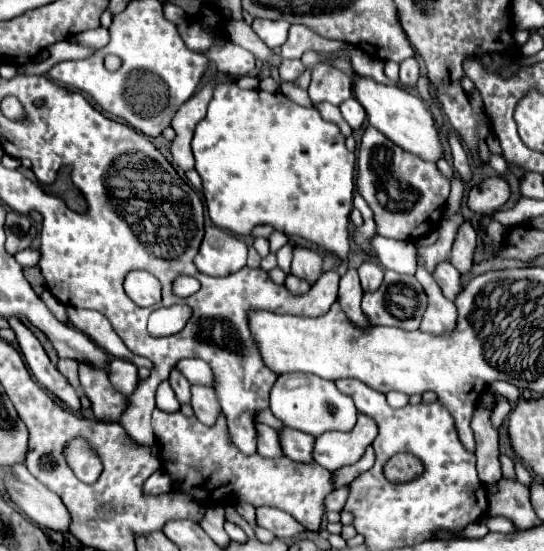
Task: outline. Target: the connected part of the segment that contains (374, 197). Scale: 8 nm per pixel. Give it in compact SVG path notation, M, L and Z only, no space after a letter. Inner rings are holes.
M369 126L357 150L357 190L373 210L377 234L393 240L417 240L437 228L449 198L449 180L445 180L435 164L417 160L417 156L397 148L387 136ZM387 200L387 204L383 204ZM391 200L391 208L389 208Z

